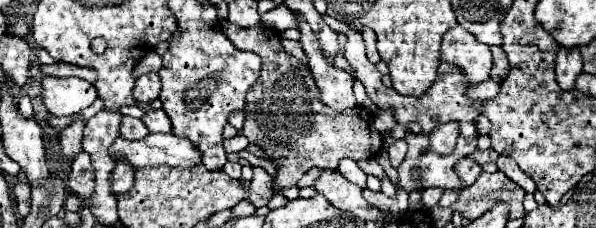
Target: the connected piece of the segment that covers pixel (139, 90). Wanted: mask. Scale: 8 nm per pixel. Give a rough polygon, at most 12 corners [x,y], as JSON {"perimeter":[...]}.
{"perimeter":[[158,73],[136,79],[132,97],[148,105],[160,95]]}

